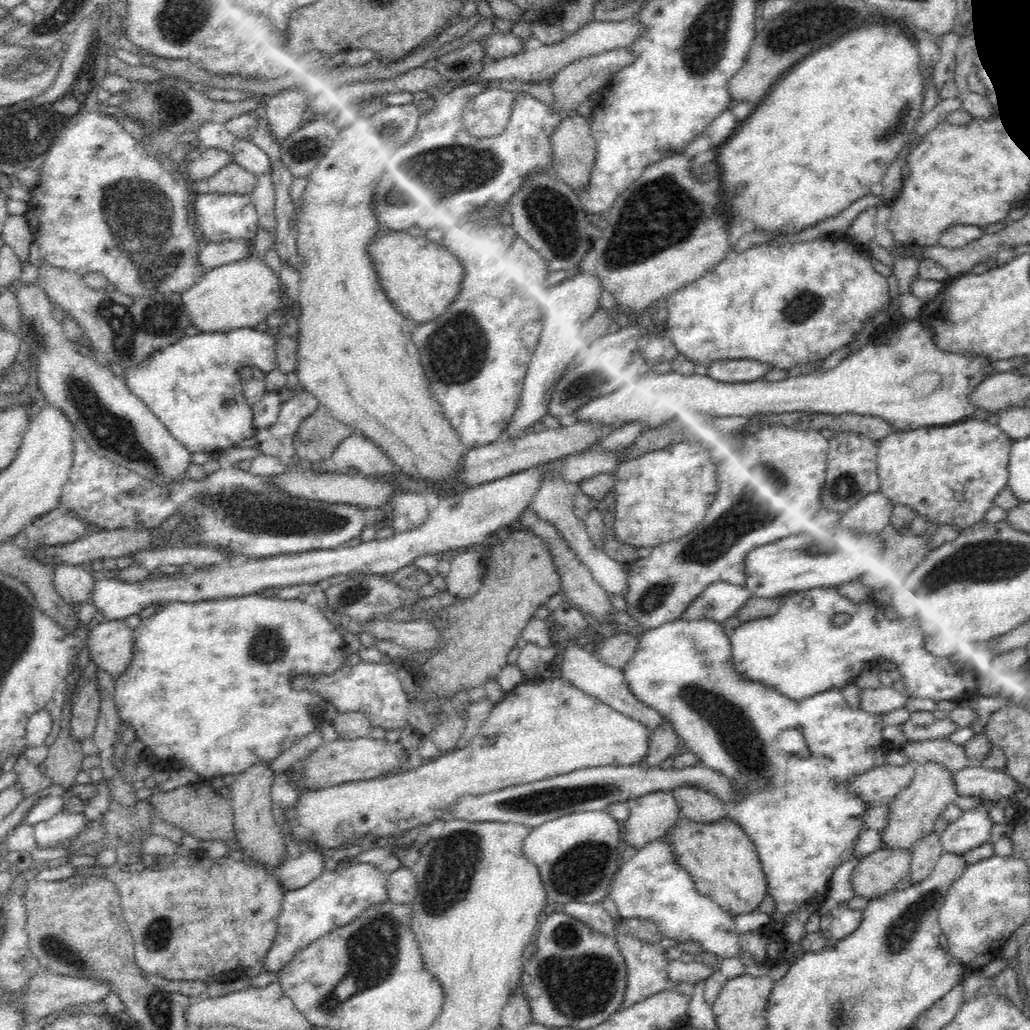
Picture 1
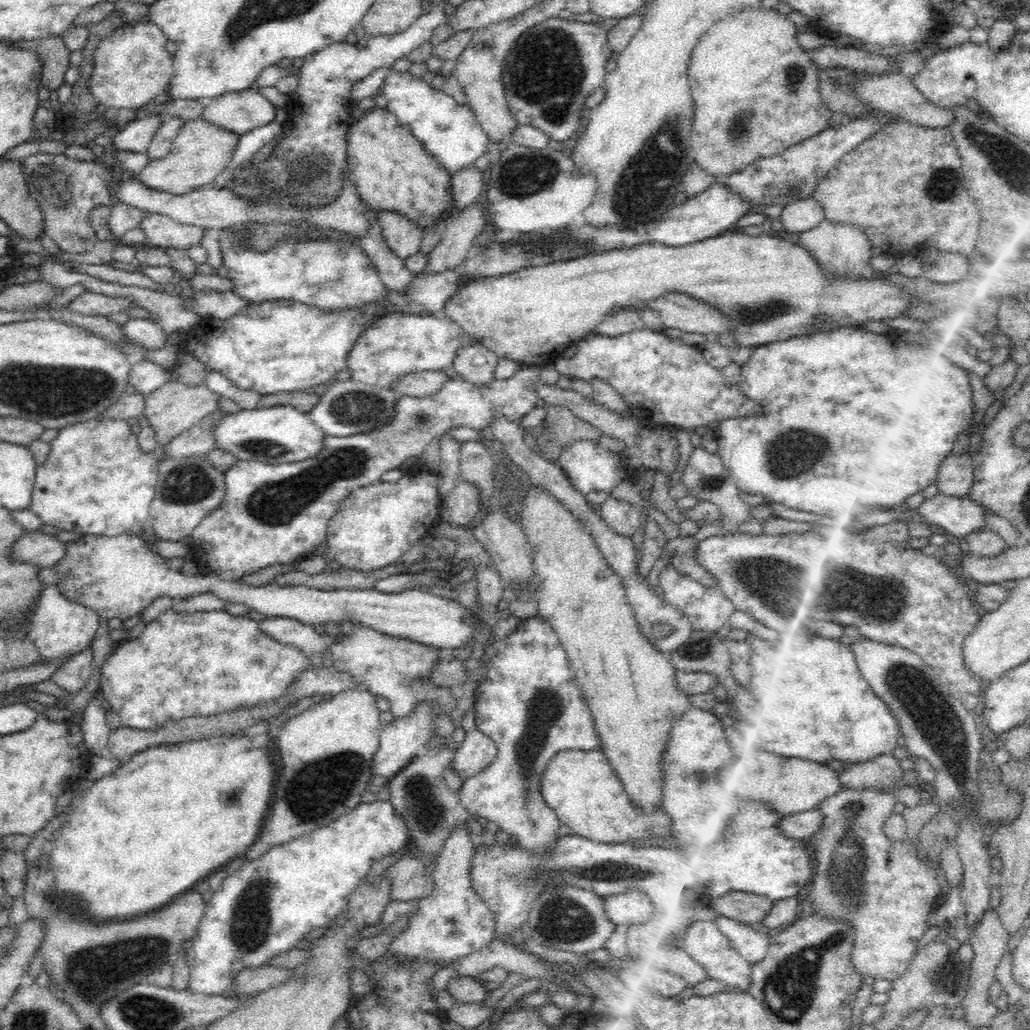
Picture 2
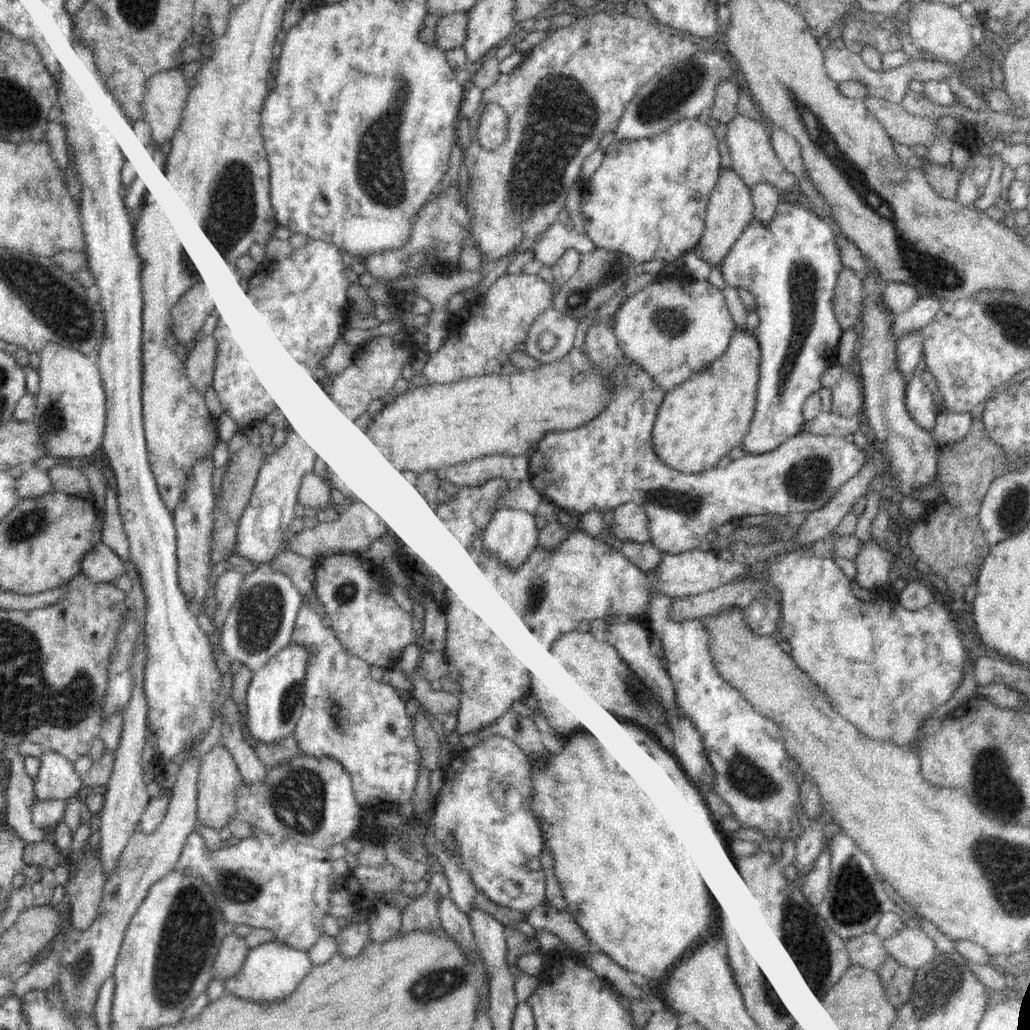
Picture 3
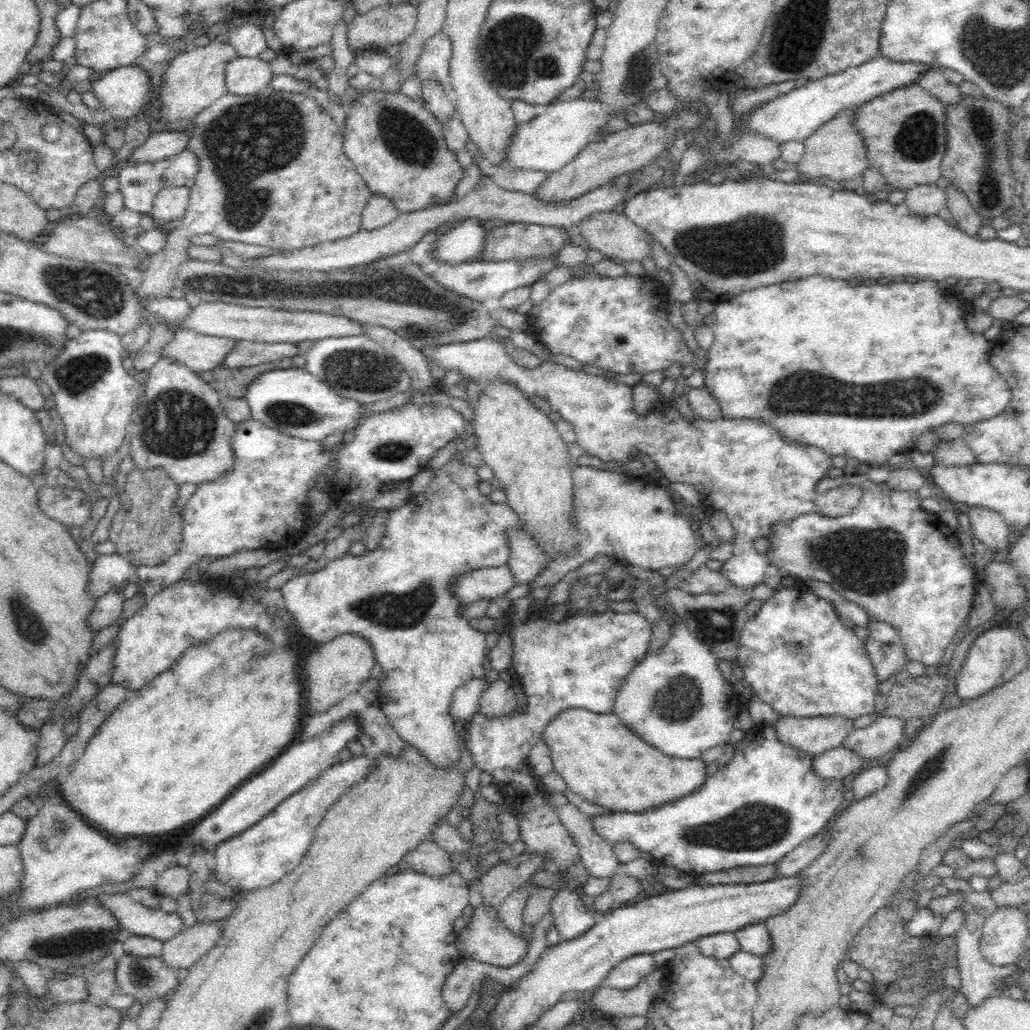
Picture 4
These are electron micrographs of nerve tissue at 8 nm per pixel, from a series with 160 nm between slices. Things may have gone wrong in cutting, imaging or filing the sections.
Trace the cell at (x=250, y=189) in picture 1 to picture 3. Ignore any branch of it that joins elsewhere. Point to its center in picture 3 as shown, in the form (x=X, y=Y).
(x=847, y=301)

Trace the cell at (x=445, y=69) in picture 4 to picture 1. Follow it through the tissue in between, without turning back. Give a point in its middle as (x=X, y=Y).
(x=651, y=885)

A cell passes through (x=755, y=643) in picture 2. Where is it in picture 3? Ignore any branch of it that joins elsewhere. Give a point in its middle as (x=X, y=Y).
(x=548, y=247)

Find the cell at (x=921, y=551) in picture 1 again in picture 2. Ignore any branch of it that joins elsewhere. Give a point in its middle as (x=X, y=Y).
(x=177, y=406)

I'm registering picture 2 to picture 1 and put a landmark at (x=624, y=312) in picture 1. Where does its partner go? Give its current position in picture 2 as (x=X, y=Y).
(x=366, y=705)

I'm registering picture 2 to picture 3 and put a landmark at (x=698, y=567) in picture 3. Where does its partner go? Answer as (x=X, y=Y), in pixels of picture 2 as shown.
(x=464, y=817)

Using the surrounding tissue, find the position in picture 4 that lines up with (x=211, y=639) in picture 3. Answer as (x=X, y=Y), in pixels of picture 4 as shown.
(x=317, y=326)

